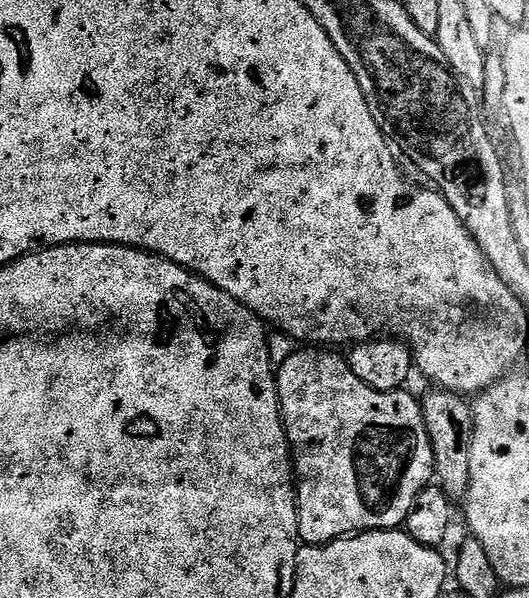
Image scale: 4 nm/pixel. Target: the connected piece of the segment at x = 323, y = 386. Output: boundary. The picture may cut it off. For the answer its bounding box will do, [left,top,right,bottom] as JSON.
[276,348,436,545]

